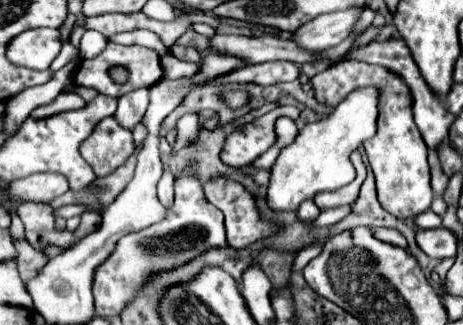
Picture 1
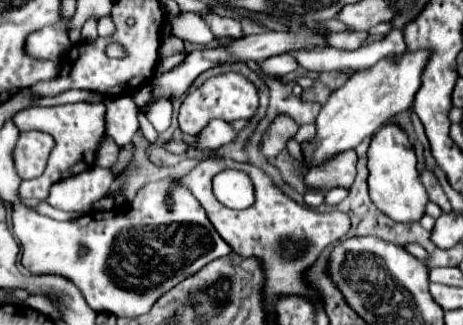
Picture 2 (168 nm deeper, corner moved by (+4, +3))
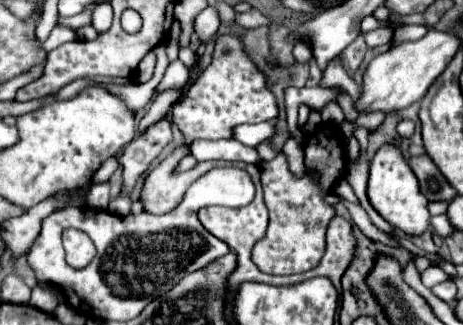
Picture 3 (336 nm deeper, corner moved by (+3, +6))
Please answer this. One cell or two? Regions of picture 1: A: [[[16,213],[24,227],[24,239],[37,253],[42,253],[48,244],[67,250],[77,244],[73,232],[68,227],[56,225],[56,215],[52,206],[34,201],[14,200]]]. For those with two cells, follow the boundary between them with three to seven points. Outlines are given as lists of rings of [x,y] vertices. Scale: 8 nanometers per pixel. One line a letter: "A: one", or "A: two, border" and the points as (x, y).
A: one

